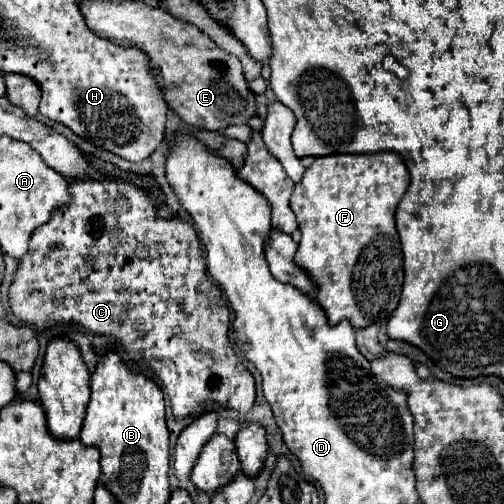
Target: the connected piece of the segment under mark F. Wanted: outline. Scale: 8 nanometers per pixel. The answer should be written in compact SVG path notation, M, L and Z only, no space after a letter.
M396 152L380 154L330 154L320 156L304 172L302 180L296 184L290 198L290 208L298 218L298 228L302 240L296 252L296 264L306 268L312 280L318 284L316 300L324 308L328 320L338 324L340 320L350 320L358 328L366 328L374 322L386 320L398 306L400 282L404 282L402 268L402 248L394 224L394 210L410 184L410 174Z

